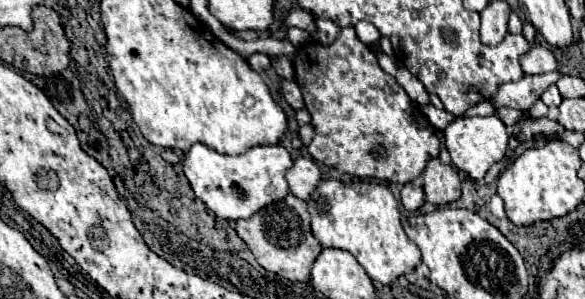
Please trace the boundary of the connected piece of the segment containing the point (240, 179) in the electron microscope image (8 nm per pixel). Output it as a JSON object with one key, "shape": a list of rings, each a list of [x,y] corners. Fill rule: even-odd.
{"shape":[[[194,144],[188,152],[186,152],[186,160],[184,160],[184,174],[194,190],[194,194],[220,218],[224,220],[240,220],[240,218],[250,218],[252,214],[256,214],[260,208],[264,208],[270,202],[282,200],[288,194],[288,184],[286,184],[286,170],[292,166],[292,158],[288,154],[288,150],[284,146],[254,146],[248,152],[240,154],[240,156],[228,156],[228,154],[218,154],[214,150],[210,150],[204,144]]]}

